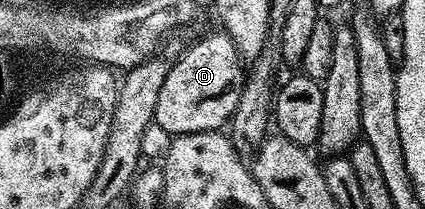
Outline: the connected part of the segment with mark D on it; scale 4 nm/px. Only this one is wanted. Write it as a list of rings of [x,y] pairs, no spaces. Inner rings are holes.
[[[217,31],[197,41],[181,58],[169,66],[167,79],[159,90],[153,120],[156,128],[168,135],[182,133],[211,133],[228,126],[246,81],[243,60],[235,43],[224,31]]]

